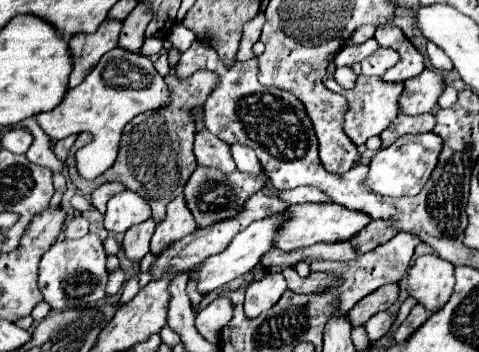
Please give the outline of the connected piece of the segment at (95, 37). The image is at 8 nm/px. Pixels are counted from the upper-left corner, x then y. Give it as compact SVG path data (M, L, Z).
M108 18L102 26L92 34L74 34L70 38L70 48L74 52L74 72L70 74L68 88L80 84L88 72L98 64L98 60L112 48L118 46L118 36L122 30L122 22L116 18Z

